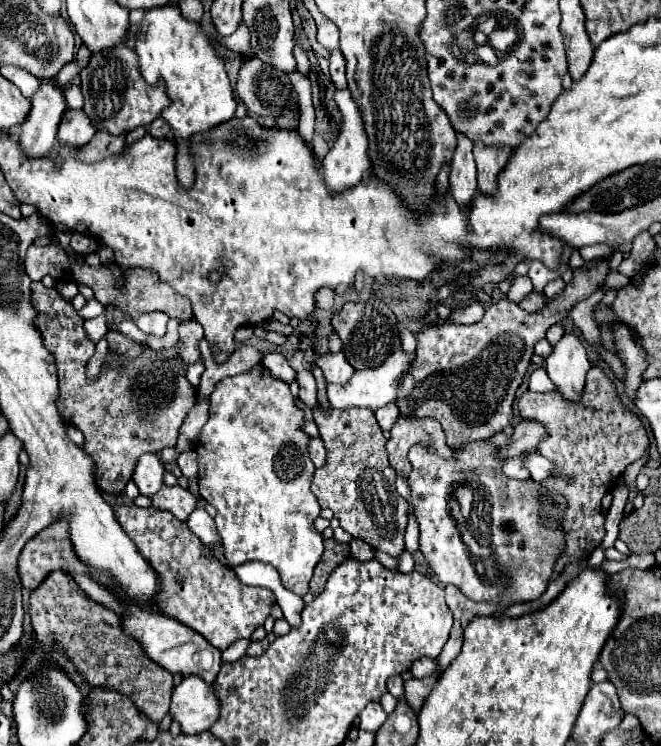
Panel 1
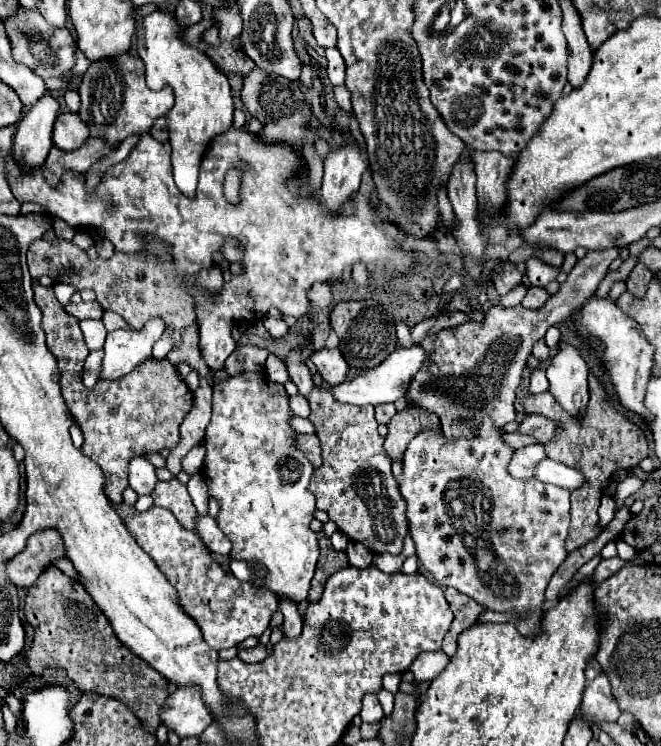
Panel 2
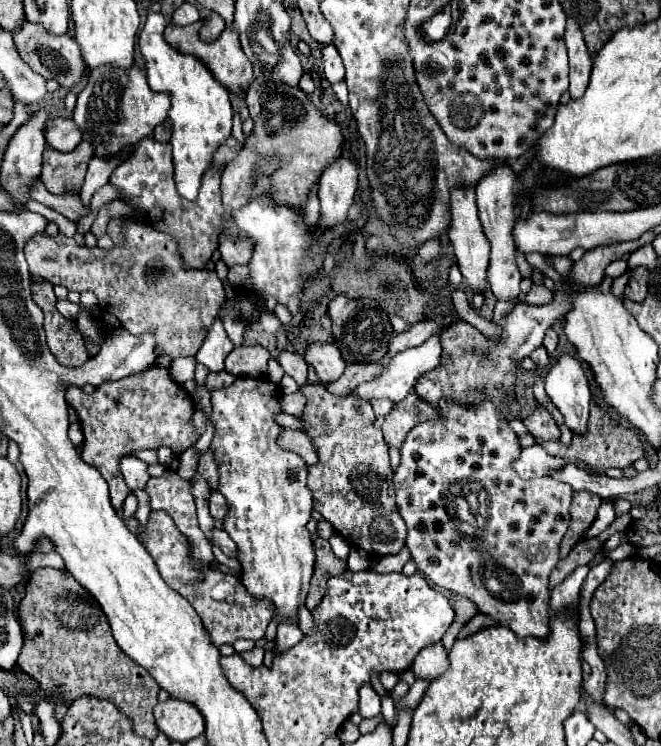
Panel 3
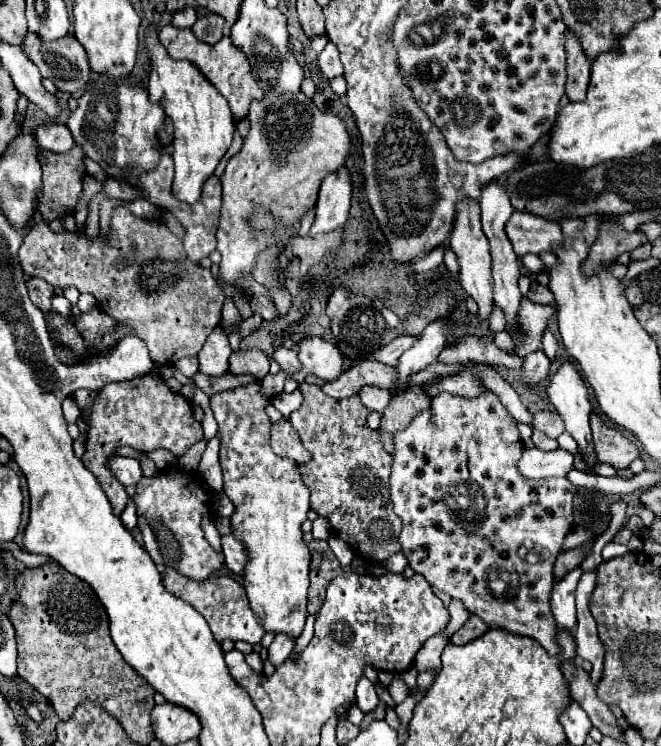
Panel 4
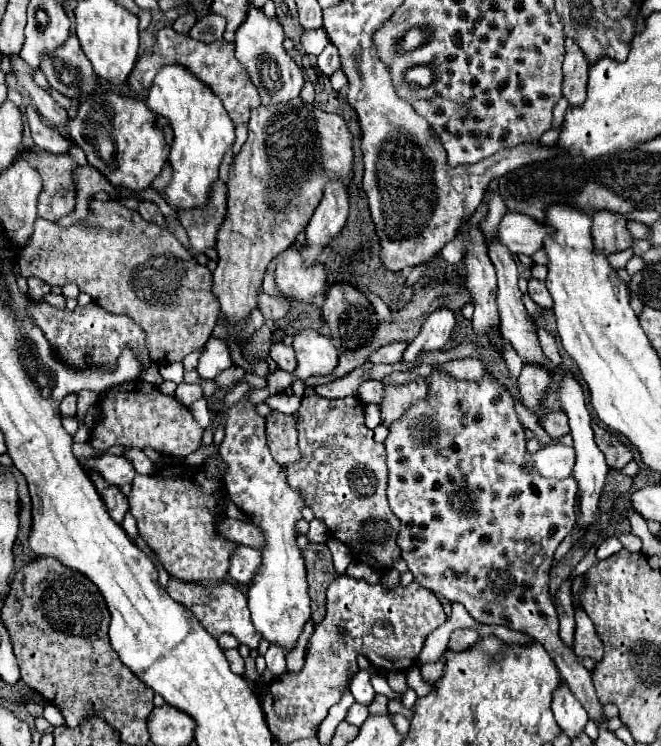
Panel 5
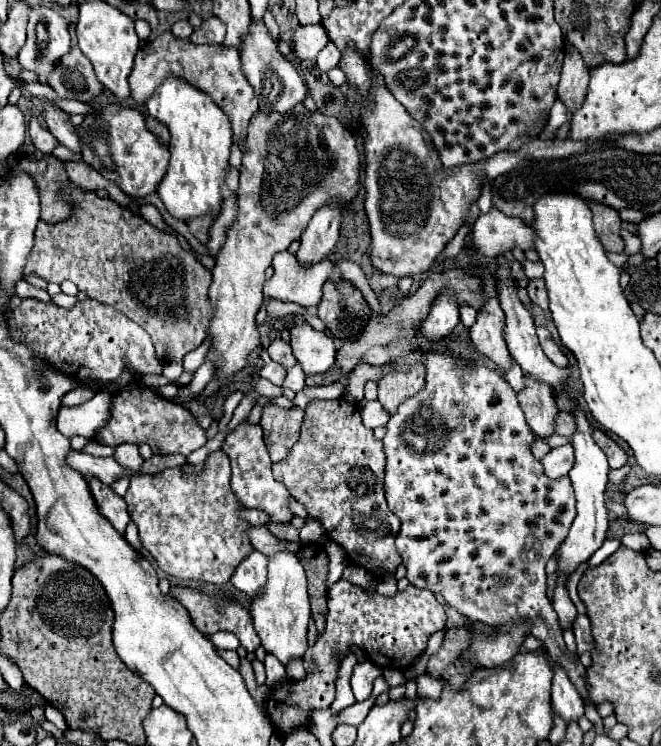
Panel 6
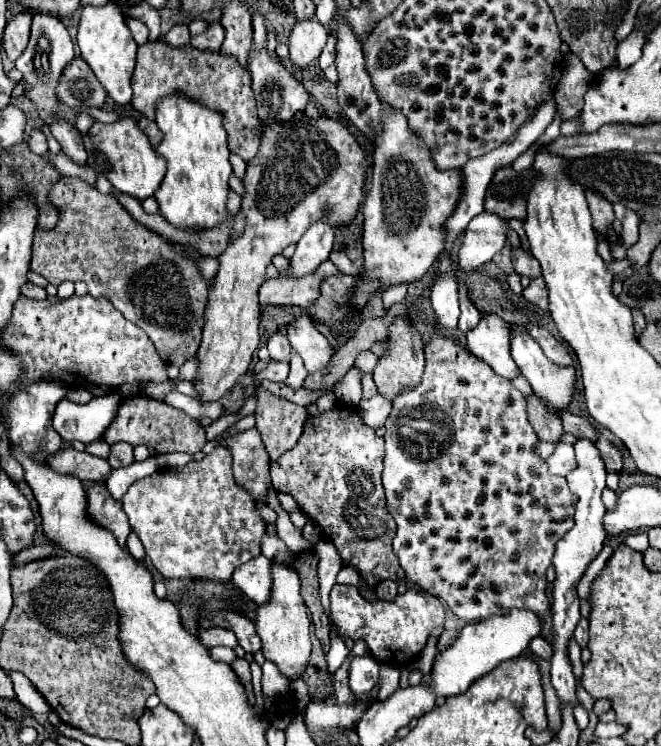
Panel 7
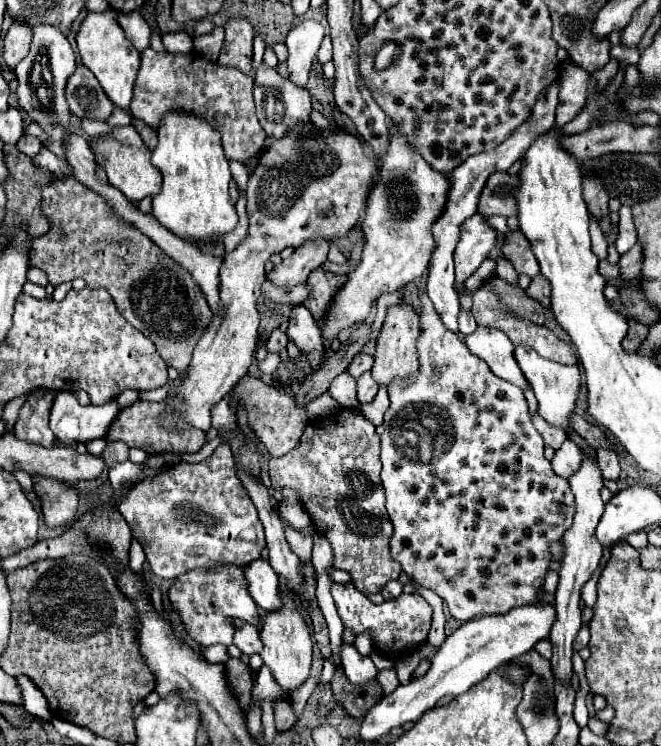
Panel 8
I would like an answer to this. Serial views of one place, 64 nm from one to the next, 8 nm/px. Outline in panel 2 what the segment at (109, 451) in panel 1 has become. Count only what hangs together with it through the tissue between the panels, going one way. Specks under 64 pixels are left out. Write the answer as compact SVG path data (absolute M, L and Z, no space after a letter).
M34 282L34 300L36 300L38 308L42 308L42 330L46 332L48 350L58 360L60 386L62 386L64 402L68 406L68 412L70 412L72 420L80 426L80 430L84 434L82 452L102 468L104 478L106 478L104 492L114 504L118 504L118 502L122 502L122 492L128 486L126 466L130 464L130 460L134 456L148 454L148 452L160 452L164 448L172 450L178 444L178 428L180 428L182 420L186 418L186 414L190 412L192 402L194 402L192 392L186 386L186 382L182 380L178 368L168 358L144 360L142 364L138 364L138 368L134 368L134 372L130 372L130 374L126 374L126 376L122 376L118 380L98 380L98 384L94 388L86 388L82 384L82 380L80 380L80 372L84 368L84 360L90 354L90 350L88 350L88 346L84 342L78 318L74 318L72 314L68 314L64 310L64 306L56 300L54 290L50 286L46 288L46 286Z

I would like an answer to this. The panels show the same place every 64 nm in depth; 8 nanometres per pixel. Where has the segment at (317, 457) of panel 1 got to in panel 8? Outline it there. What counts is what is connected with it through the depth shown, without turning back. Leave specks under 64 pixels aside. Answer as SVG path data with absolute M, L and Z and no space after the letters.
M248 374L236 384L234 394L244 404L246 412L248 412L248 424L254 430L254 434L258 436L258 440L266 446L270 456L274 456L274 458L284 456L298 444L298 440L308 424L308 414L304 408L298 408L298 404L294 404L294 400L290 396L278 392L276 388L262 382L260 378L252 378Z

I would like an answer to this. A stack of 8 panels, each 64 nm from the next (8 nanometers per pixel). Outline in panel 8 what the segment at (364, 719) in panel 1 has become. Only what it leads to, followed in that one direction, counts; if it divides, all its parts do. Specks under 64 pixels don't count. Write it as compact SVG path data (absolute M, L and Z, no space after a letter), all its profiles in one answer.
M342 644L340 658L342 658L344 674L346 674L346 678L348 678L354 686L368 684L368 682L374 680L376 674L378 674L374 662L372 662L368 656L360 656L360 654L356 652L356 648L350 646L350 644Z

